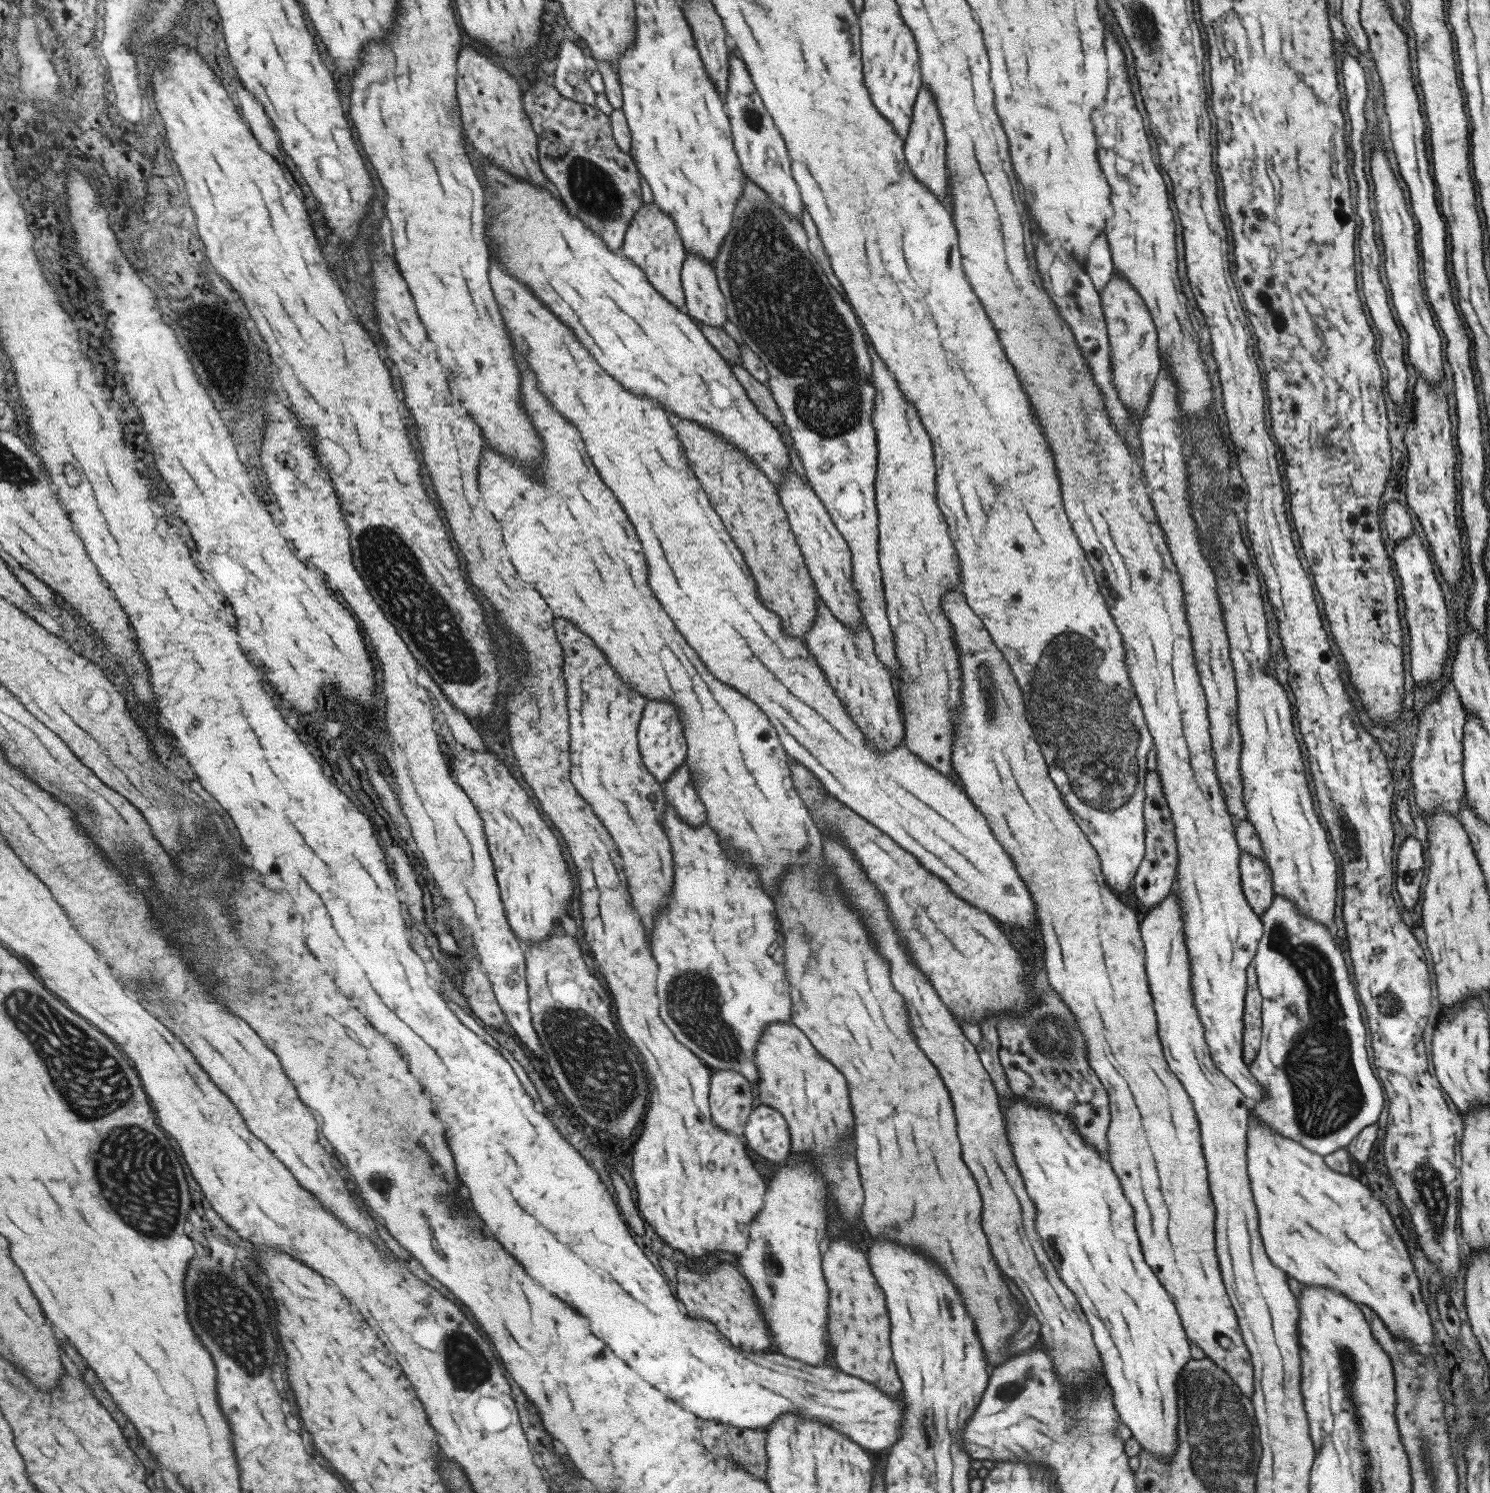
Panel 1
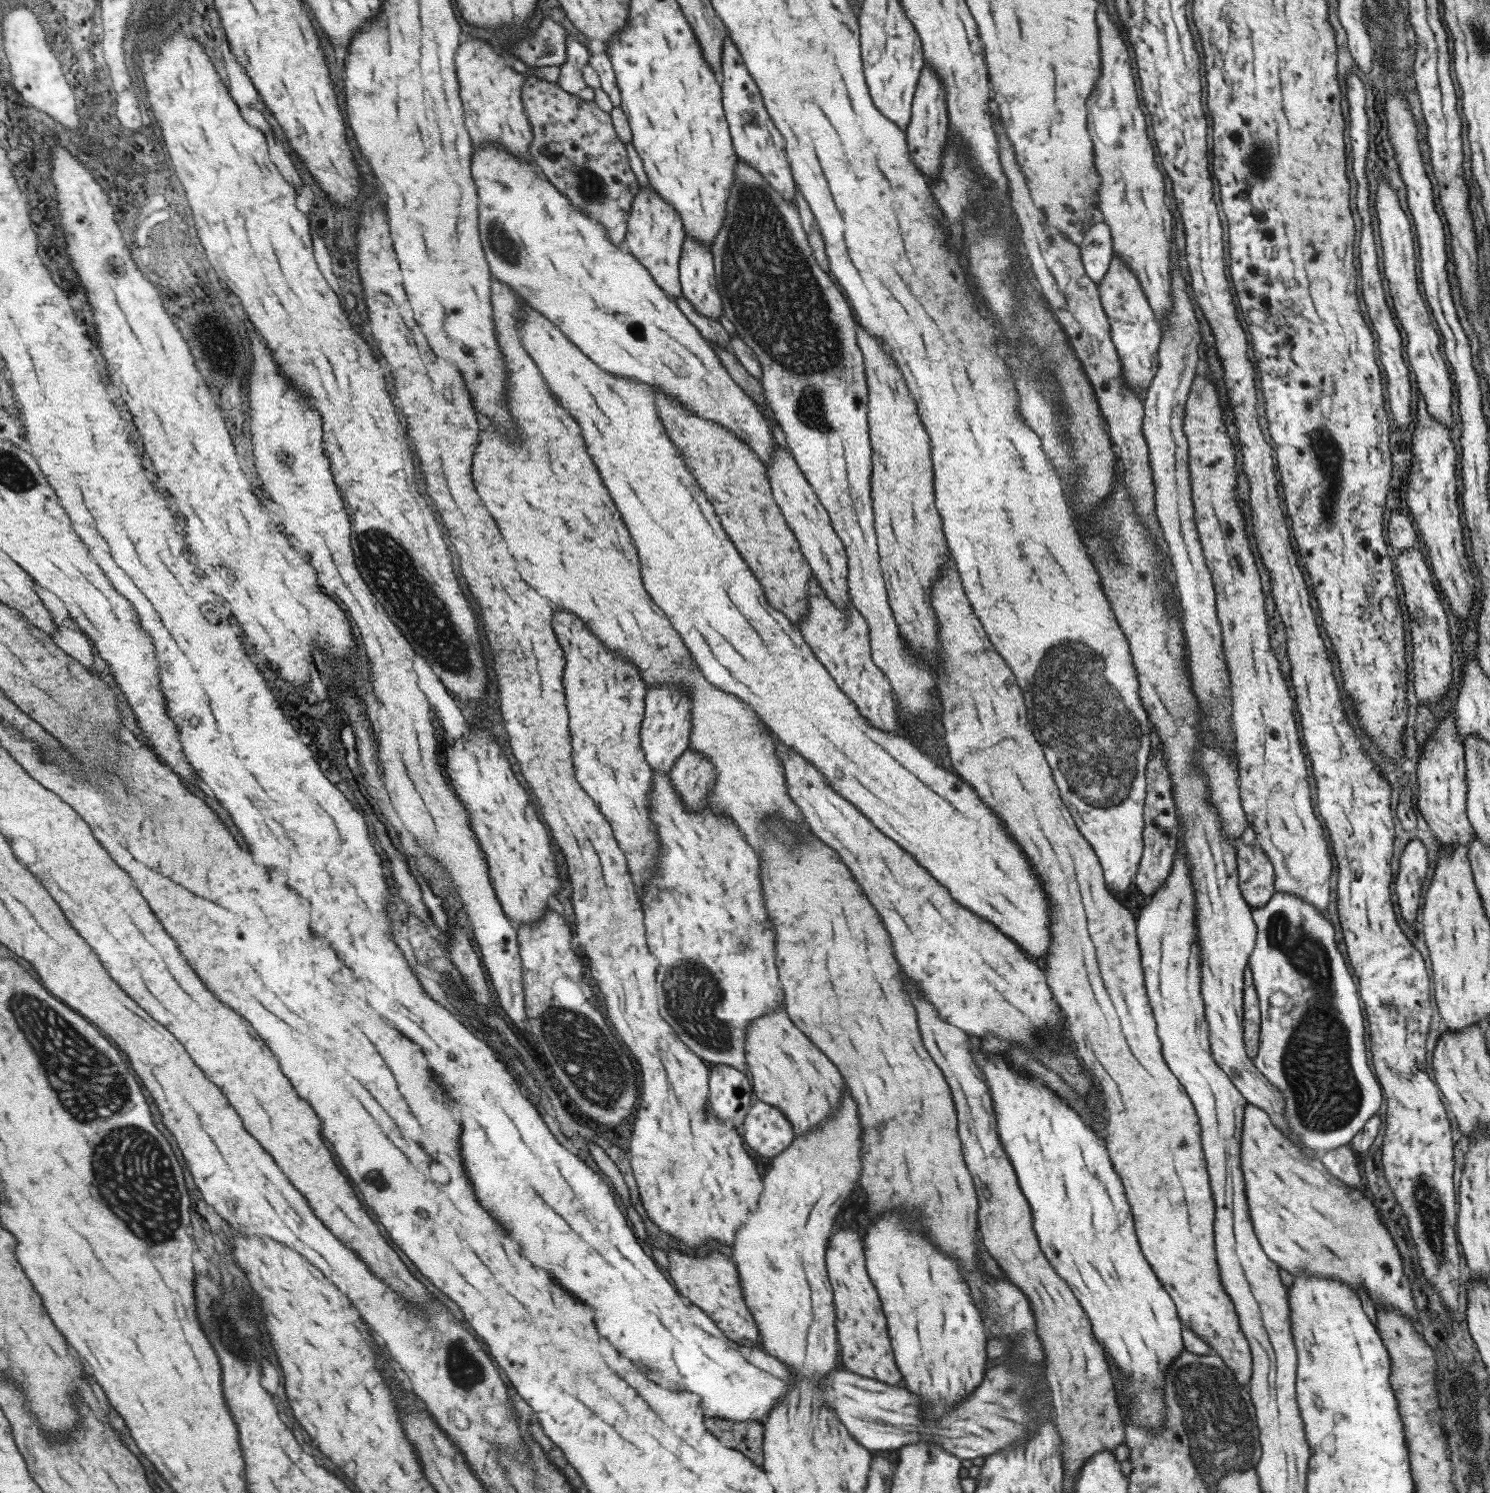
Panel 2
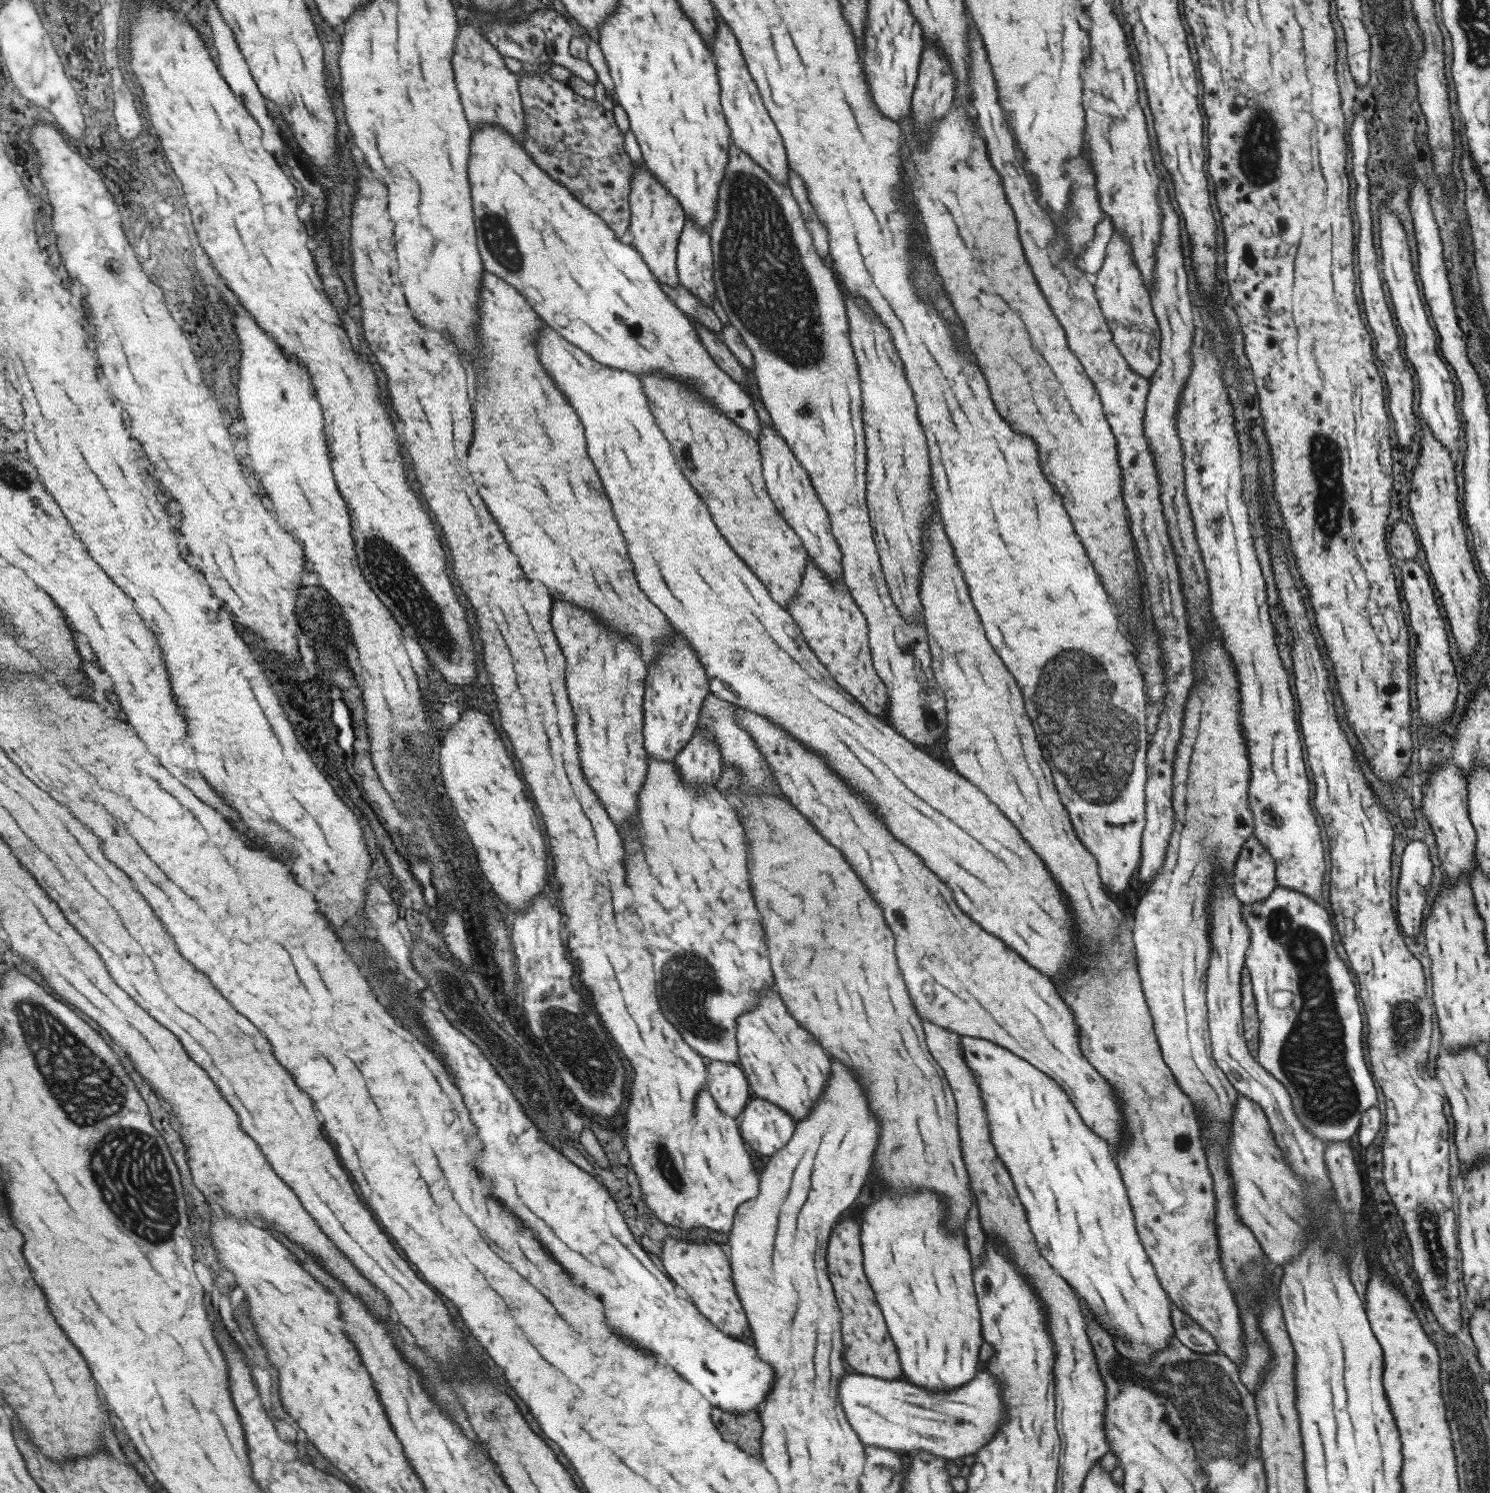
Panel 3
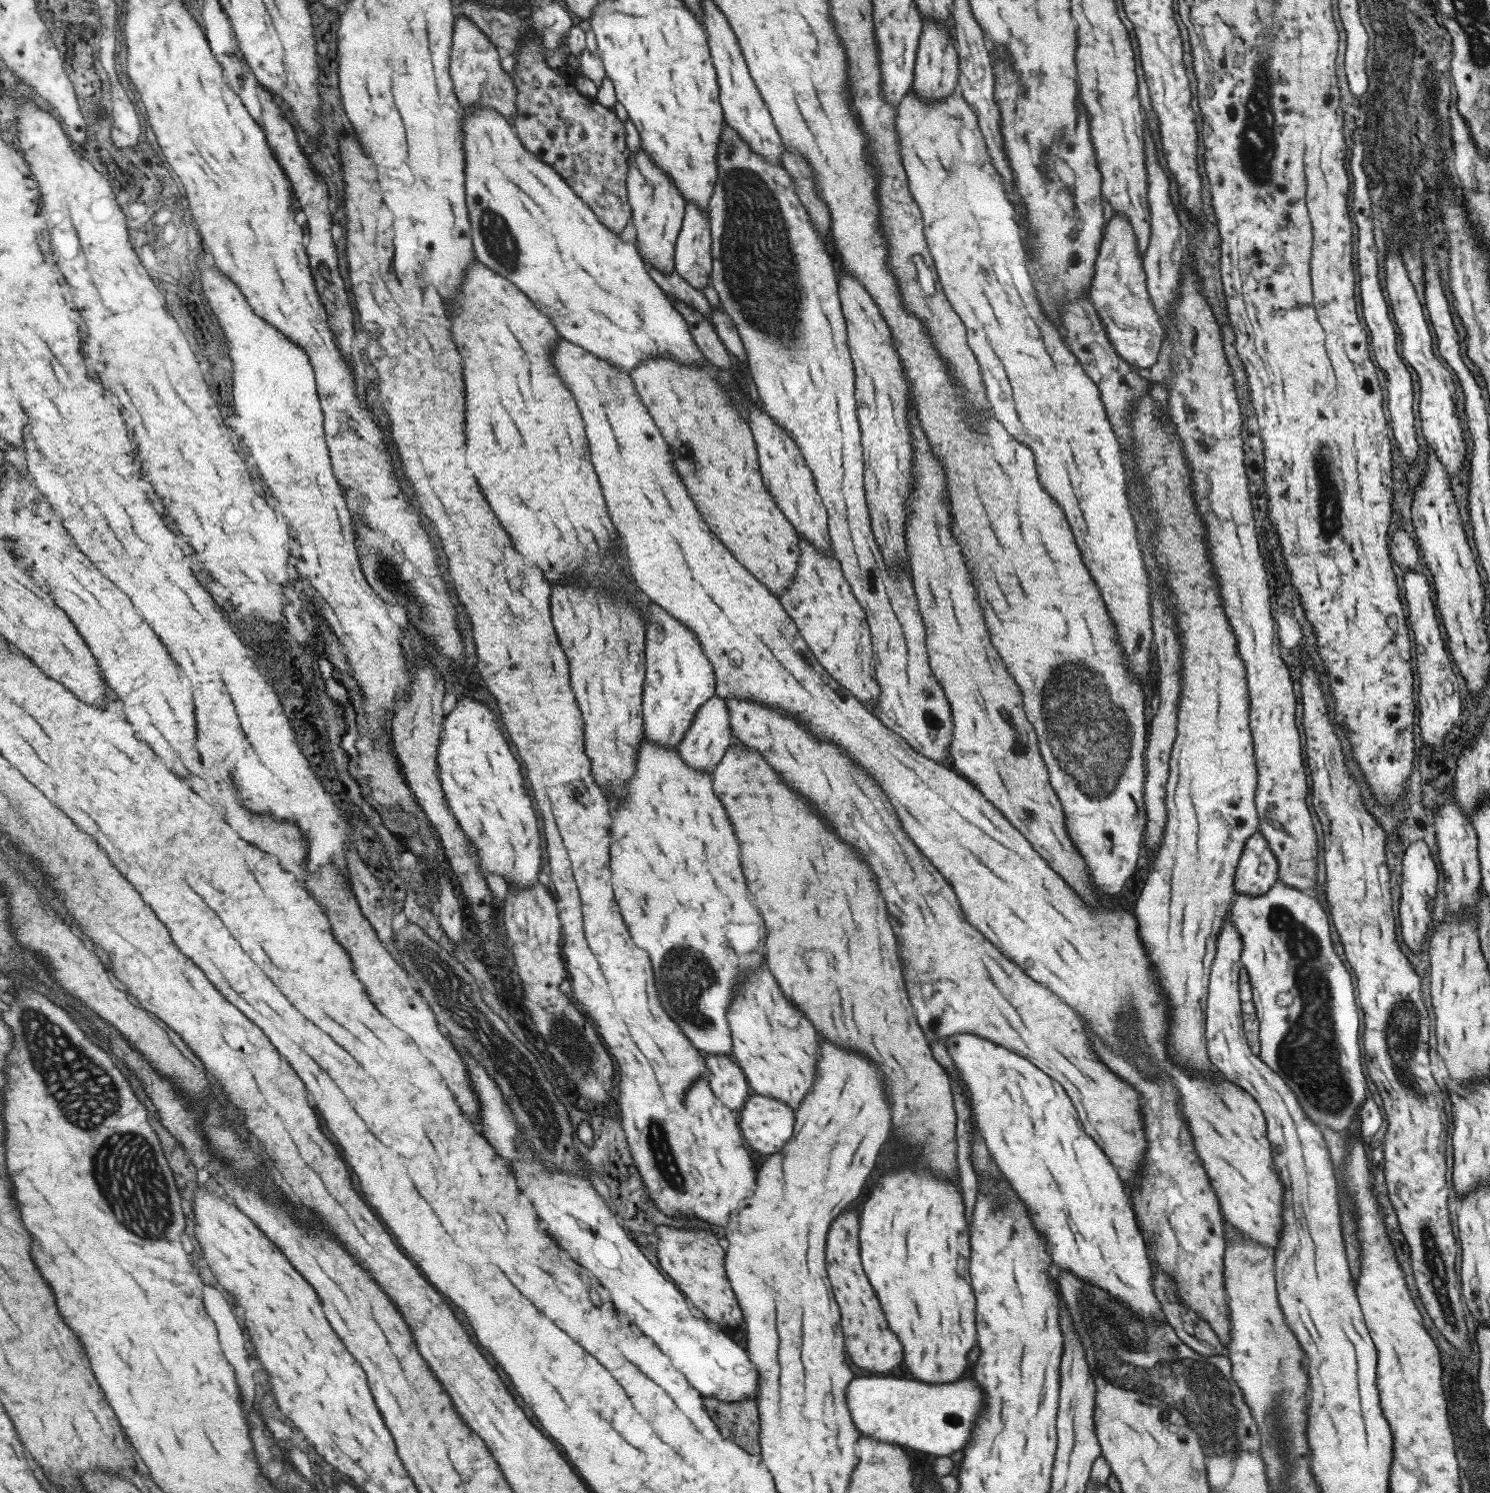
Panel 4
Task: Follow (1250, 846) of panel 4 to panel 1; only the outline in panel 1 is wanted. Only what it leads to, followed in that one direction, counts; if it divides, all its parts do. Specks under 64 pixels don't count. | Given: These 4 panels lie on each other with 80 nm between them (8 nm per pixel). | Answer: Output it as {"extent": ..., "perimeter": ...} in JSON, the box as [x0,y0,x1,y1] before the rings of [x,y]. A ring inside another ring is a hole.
{"extent":[1238,851,1272,916],"perimeter":[[[1245,851],[1239,853],[1238,869],[1243,896],[1251,910],[1259,916],[1272,899],[1272,872],[1268,863]]]}

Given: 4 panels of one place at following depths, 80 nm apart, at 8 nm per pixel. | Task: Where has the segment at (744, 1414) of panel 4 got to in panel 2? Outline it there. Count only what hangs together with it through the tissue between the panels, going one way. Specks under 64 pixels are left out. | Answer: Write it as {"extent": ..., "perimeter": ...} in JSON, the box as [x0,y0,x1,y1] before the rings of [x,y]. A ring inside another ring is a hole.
{"extent":[704,1418,762,1466],"perimeter":[[[721,1418],[704,1419],[704,1427],[707,1432],[719,1438],[719,1440],[731,1449],[739,1450],[741,1454],[751,1458],[751,1462],[757,1462],[755,1466],[761,1466],[762,1452],[762,1423],[757,1421],[727,1421]]]}

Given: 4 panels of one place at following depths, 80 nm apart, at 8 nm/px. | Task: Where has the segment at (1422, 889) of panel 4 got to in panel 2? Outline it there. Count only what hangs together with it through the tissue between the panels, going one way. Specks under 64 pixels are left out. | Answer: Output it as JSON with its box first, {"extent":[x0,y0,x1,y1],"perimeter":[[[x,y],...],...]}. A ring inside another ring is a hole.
{"extent":[1395,835,1427,924],"perimeter":[[[1413,835],[1405,836],[1401,843],[1401,857],[1395,878],[1395,896],[1399,906],[1399,916],[1405,924],[1413,924],[1419,900],[1421,900],[1421,888],[1427,878],[1427,852],[1423,844]]]}

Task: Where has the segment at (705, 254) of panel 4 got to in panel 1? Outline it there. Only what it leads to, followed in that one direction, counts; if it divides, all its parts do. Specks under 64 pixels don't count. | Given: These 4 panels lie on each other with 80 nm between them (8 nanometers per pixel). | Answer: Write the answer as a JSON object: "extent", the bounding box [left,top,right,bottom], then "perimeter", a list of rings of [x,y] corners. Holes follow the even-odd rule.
{"extent":[680,253,727,328],"perimeter":[[[687,253],[680,268],[684,312],[696,324],[723,328],[727,321],[725,301],[719,290],[714,267],[704,258]]]}

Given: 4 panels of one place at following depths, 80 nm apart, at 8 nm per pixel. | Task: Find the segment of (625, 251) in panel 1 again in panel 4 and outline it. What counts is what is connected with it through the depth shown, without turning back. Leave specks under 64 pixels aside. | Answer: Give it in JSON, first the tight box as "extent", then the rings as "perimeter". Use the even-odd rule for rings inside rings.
{"extent":[626,149,685,275],"perimeter":[[[638,149],[626,158],[627,200],[631,206],[631,220],[635,227],[636,243],[644,262],[660,270],[664,275],[674,270],[674,247],[678,235],[685,200],[669,178],[643,150]]]}

